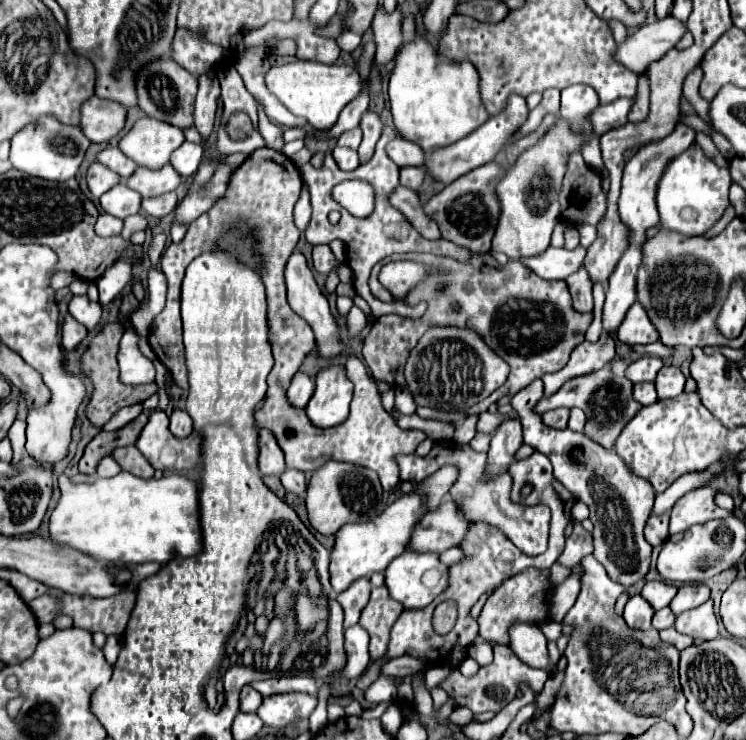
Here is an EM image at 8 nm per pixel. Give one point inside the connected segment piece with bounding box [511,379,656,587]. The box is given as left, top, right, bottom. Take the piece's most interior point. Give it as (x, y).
(620, 503)

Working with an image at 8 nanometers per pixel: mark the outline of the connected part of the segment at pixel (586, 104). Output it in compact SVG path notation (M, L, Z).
M570 85L562 89L560 103L560 119L570 123L572 127L584 127L588 123L588 115L598 107L598 95L588 85Z

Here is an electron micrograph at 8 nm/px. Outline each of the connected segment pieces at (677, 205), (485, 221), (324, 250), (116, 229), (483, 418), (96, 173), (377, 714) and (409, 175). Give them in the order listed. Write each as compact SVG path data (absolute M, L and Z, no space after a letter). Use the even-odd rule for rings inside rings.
M694 143L682 155L678 155L664 171L658 185L658 211L664 229L674 229L682 235L704 235L726 211L730 173L710 161L704 151ZM684 211L690 211L684 215Z
M486 163L464 177L458 177L454 183L444 187L438 195L434 195L426 205L424 213L432 219L436 219L440 233L444 239L454 241L460 247L466 247L470 251L490 251L490 241L496 233L496 223L500 219L500 203L496 199L496 183L500 181L500 175L504 175L504 167L498 163Z
M318 245L314 247L312 251L312 259L314 259L314 269L322 275L328 275L332 271L332 267L336 265L336 259L334 259L334 253L330 251L328 245Z
M100 213L98 221L96 221L96 235L100 237L112 237L112 235L120 235L124 221L116 219L108 213Z
M486 411L486 413L480 413L480 419L478 419L478 431L482 431L482 433L488 433L488 435L492 435L496 429L498 429L498 425L504 421L504 419L508 419L508 417L512 417L512 415L516 415L516 413L510 413L510 415L502 415L502 413L490 413L490 411Z
M96 161L90 165L90 169L86 173L86 183L94 197L102 197L108 189L112 189L116 183L120 183L120 177Z
M386 701L386 703L378 703L376 707L370 707L362 713L362 719L380 719L382 713L392 705L392 701Z
M404 167L400 169L400 183L408 189L418 189L424 179L424 169L422 167Z

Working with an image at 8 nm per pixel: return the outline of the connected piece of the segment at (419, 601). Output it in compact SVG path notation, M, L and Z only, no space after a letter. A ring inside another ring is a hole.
M404 551L386 567L384 577L386 577L386 587L392 599L402 603L404 609L422 609L428 603L432 603L434 597L448 587L448 565L440 563L436 553L420 555L420 553Z

